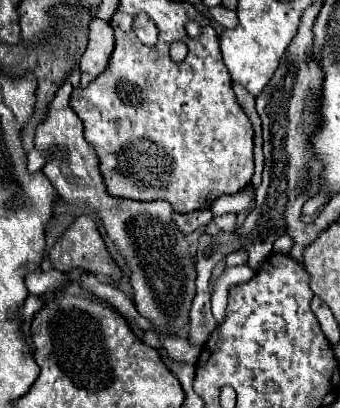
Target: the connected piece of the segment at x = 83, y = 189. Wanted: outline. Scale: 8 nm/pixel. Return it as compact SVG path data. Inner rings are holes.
M73 68L59 90L55 92L53 102L49 104L47 118L35 130L35 150L43 152L47 162L43 174L51 178L57 194L71 204L87 206L99 216L107 236L123 254L125 264L131 274L131 288L135 308L145 316L153 328L145 332L143 340L155 348L163 350L163 340L175 336L177 326L189 322L189 308L196 295L195 262L189 252L189 244L181 230L177 228L171 204L163 200L155 202L135 202L135 200L115 200L103 190L103 178L99 176L99 162L93 148L83 138L83 124L69 108L69 98L73 88L79 86L79 68Z

